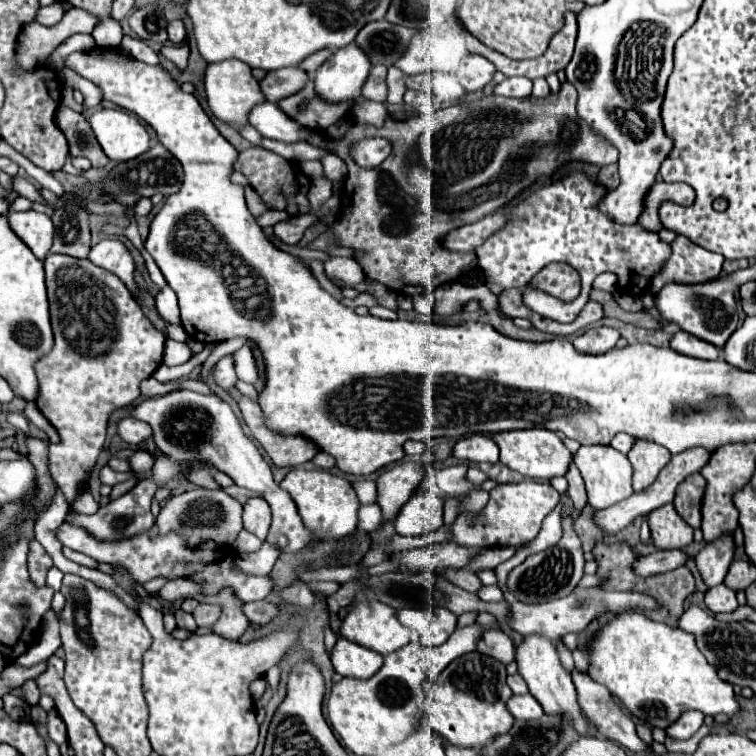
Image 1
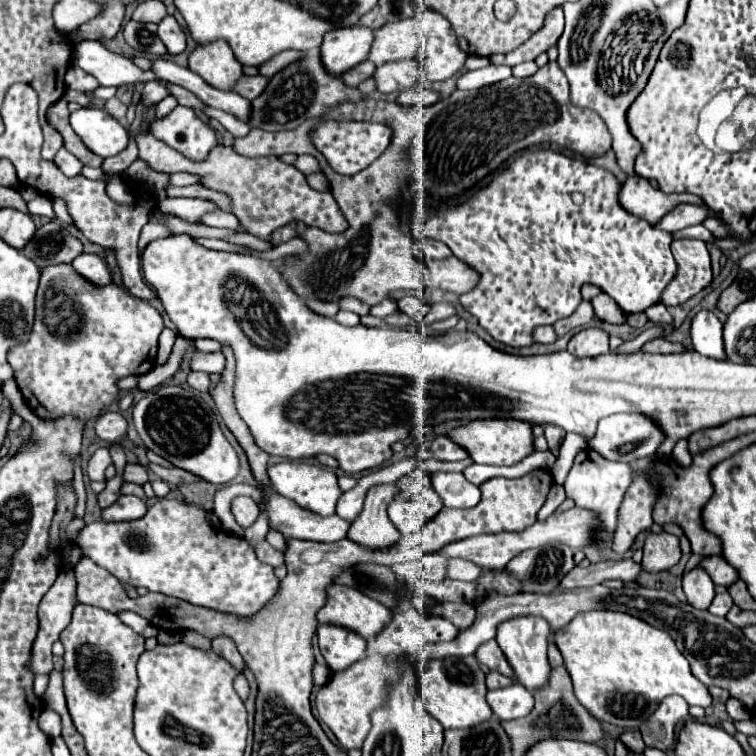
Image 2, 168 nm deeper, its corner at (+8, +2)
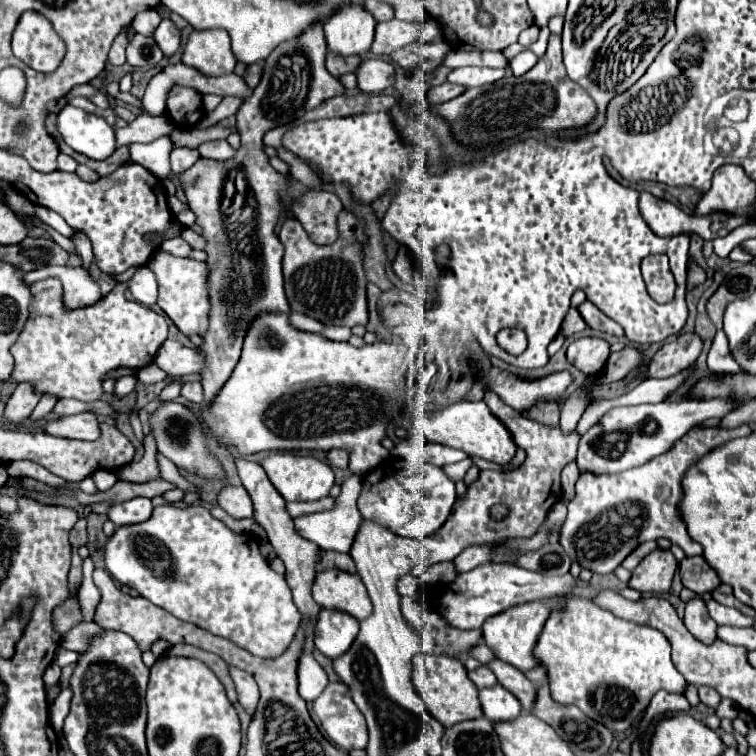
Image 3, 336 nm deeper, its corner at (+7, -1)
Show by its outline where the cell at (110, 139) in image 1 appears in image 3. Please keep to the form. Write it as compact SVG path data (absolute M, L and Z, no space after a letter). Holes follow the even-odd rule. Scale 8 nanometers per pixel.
M67 104L57 114L57 130L65 144L93 160L105 160L115 152L113 128L95 114Z

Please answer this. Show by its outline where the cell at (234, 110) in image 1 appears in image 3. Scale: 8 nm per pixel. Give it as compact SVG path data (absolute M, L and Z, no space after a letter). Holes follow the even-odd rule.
M223 28L191 30L183 48L183 64L193 66L207 76L231 74L237 60L231 52L229 34Z

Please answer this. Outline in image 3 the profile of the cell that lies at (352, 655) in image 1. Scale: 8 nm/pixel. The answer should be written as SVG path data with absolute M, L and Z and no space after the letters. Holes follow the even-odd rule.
M321 608L317 626L315 626L315 646L329 658L337 658L347 652L347 648L353 644L355 636L359 632L359 622L353 616L347 616L345 612L335 612L335 608Z

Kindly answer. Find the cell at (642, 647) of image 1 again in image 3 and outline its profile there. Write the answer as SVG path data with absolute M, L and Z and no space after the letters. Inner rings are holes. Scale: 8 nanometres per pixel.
M571 594L565 596L565 600L567 608L563 608L563 612L551 612L533 650L535 660L539 660L539 664L547 670L553 700L559 704L575 704L603 726L615 732L625 732L631 728L637 714L647 708L651 696L657 690L683 694L687 682L673 666L671 644L659 630L617 618L609 610L595 606L591 598L579 598Z

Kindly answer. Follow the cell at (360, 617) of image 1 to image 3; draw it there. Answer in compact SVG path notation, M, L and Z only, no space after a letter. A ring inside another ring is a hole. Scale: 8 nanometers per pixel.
M343 570L317 572L311 594L319 606L343 610L357 620L363 620L373 612L373 604L359 574Z

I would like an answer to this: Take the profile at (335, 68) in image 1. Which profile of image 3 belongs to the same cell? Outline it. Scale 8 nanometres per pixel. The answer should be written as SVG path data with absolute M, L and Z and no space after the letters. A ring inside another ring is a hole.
M363 4L335 12L331 20L325 20L327 48L339 56L365 54L371 48L375 24L377 20L363 8Z

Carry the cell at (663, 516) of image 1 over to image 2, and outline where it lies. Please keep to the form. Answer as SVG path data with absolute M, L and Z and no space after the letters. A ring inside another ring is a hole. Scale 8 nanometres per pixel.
M648 531L646 543L644 543L644 557L642 567L644 571L664 571L678 563L682 557L680 541L676 535L670 535L666 531L652 533Z

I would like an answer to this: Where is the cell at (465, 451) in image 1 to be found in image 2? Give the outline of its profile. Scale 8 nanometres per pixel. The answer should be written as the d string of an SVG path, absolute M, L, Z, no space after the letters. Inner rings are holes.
M436 437L426 441L418 449L418 459L440 459L440 461L462 461L468 459L466 449L452 441L450 437Z

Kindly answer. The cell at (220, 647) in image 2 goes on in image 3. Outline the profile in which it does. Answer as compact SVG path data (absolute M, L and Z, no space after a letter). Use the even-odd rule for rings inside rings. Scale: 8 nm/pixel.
M231 666L231 678L233 678L235 686L237 686L239 704L243 706L243 710L251 718L255 714L255 708L257 708L257 702L259 702L259 688L257 688L251 674L247 674L247 672L239 670L239 668L233 668L233 666Z

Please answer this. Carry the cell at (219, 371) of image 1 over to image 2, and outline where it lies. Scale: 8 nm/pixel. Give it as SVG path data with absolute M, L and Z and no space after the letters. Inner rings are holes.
M192 371L188 375L188 385L200 393L206 393L206 391L210 391L210 375L202 373L202 371Z

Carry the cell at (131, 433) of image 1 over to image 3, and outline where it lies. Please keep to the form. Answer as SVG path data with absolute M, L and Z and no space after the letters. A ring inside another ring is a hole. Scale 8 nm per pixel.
M75 414L75 416L59 416L49 420L43 430L51 436L71 438L71 440L87 440L87 432L99 432L99 422L93 414Z

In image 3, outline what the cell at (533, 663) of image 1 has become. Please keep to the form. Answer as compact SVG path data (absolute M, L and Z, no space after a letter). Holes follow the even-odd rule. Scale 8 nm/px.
M535 600L535 604L517 604L515 608L499 612L499 616L493 616L487 620L487 624L483 624L483 640L489 648L493 648L499 660L515 666L521 672L527 672L537 664L533 658L533 648L545 626L545 620L549 618L549 612L551 610L547 608L547 600Z

